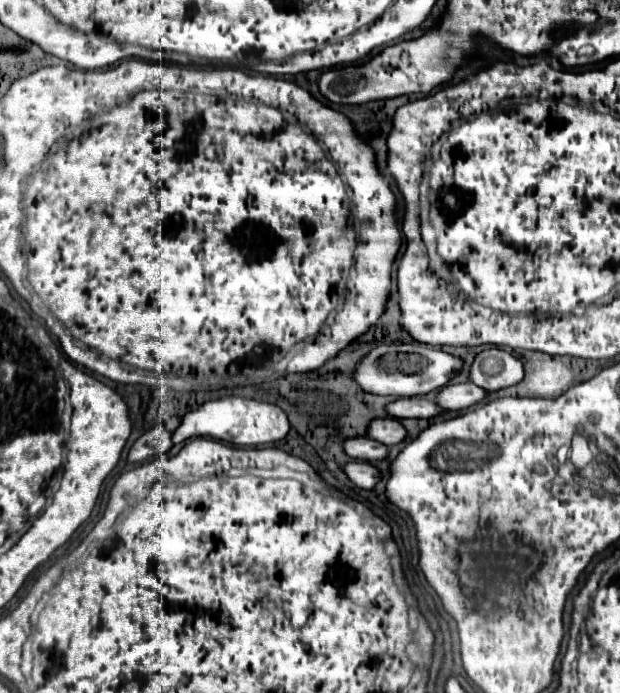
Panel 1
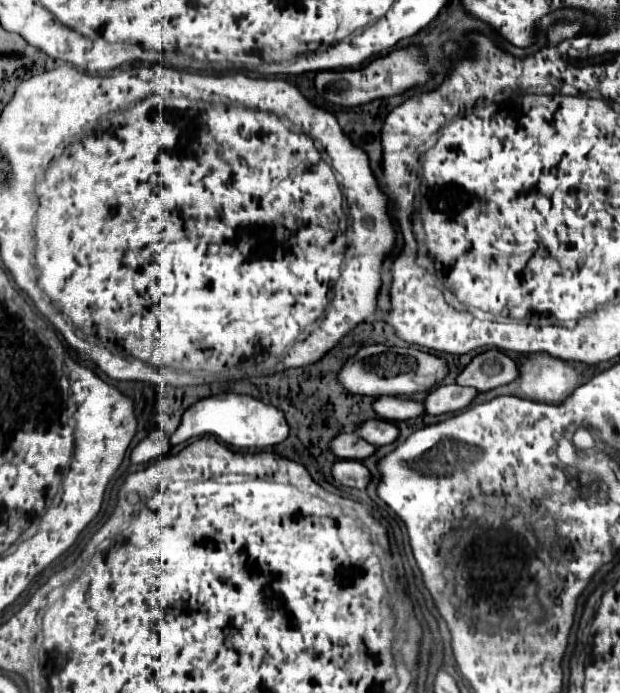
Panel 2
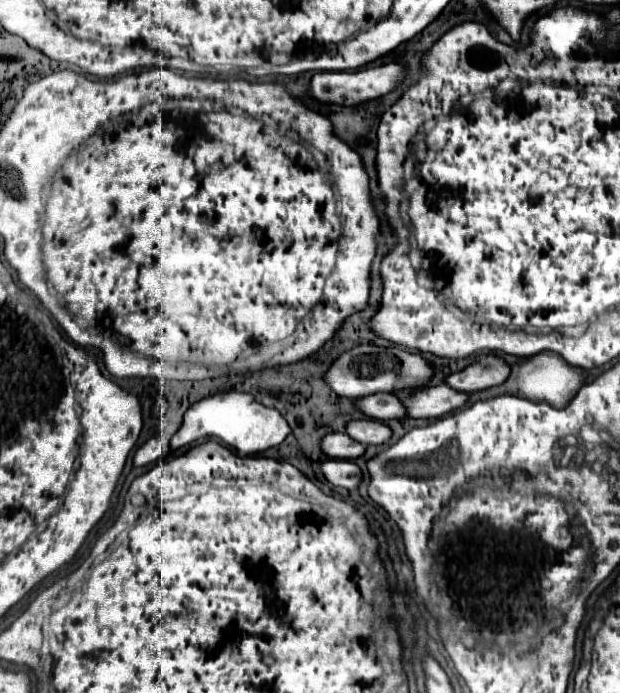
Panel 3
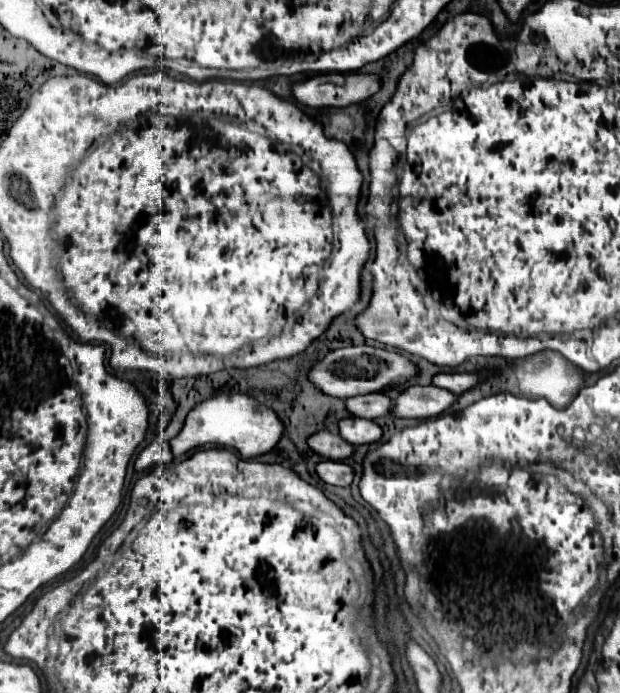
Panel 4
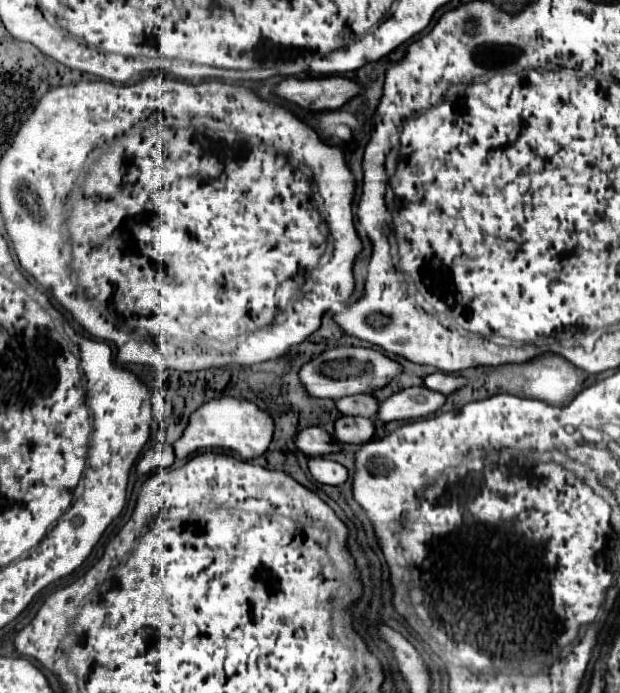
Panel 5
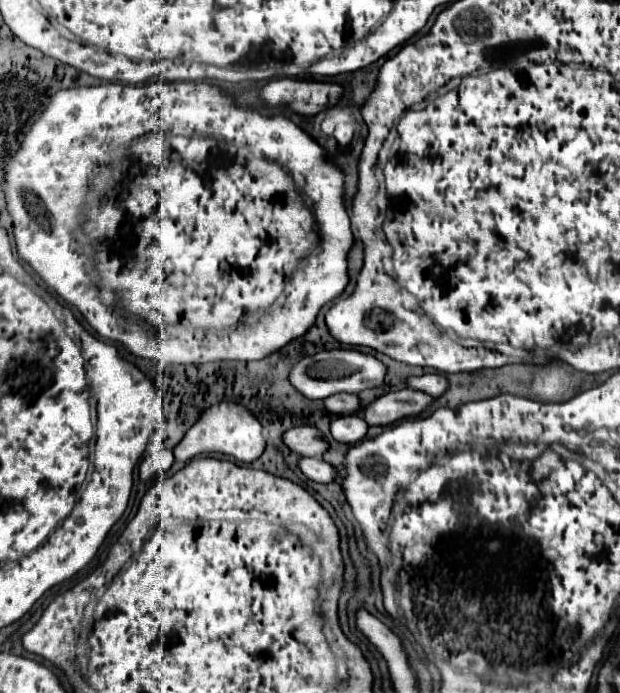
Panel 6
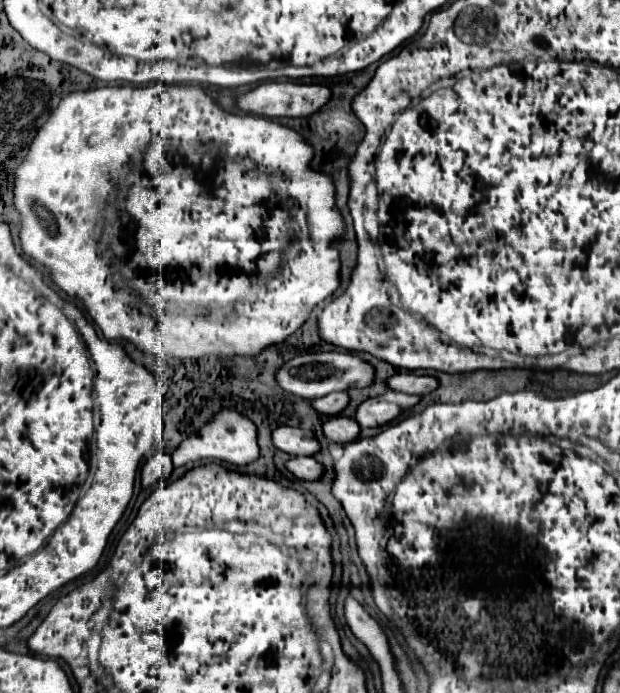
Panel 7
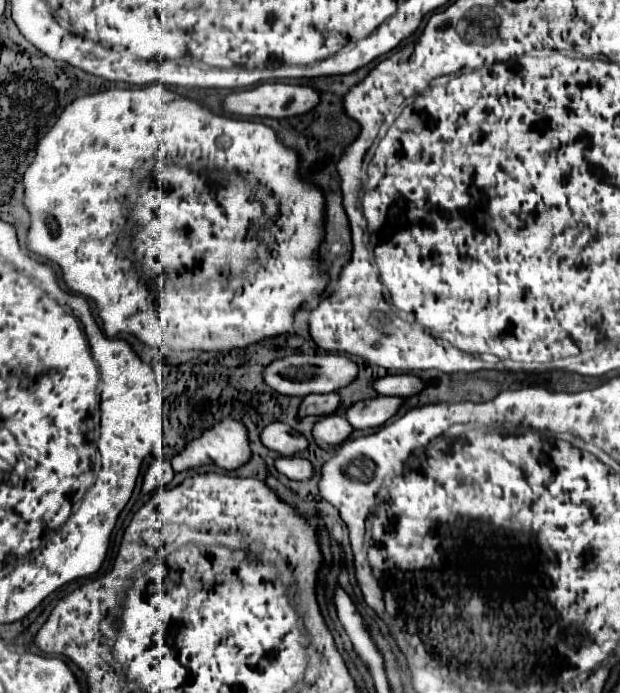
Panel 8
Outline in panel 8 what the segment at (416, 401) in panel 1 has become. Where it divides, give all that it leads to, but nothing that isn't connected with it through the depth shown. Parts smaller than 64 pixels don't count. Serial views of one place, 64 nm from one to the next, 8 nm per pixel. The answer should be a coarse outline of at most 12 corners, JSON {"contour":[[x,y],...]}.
{"contour":[[310,394],[298,414],[326,416],[338,408],[340,396]]}

